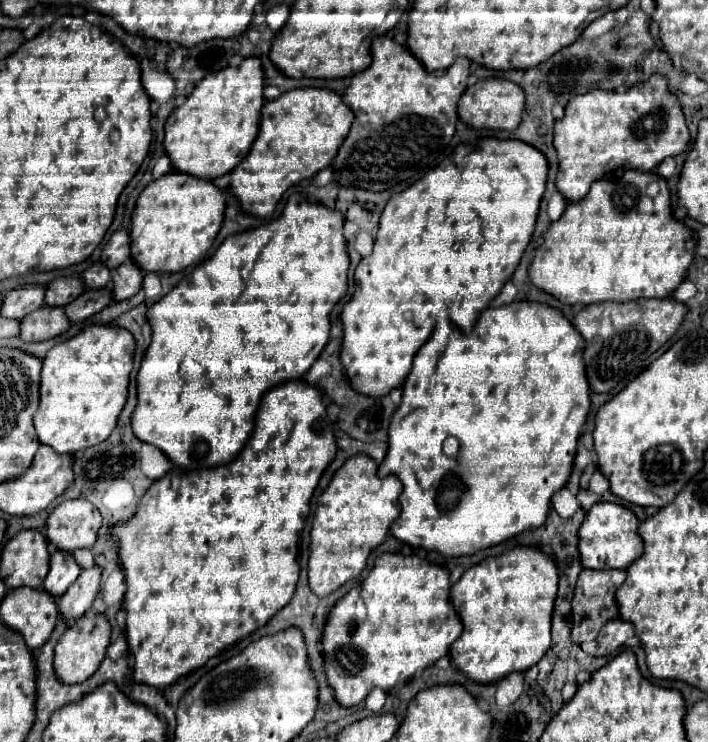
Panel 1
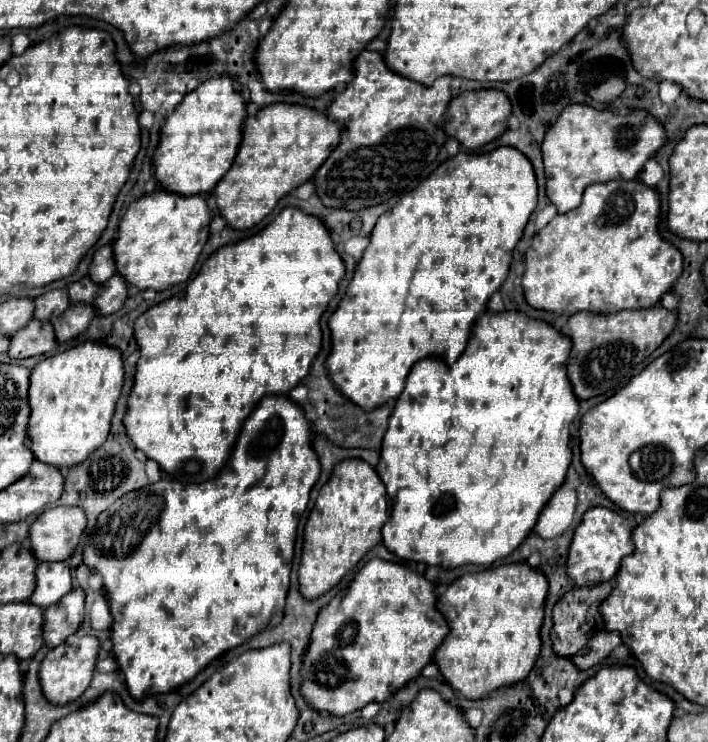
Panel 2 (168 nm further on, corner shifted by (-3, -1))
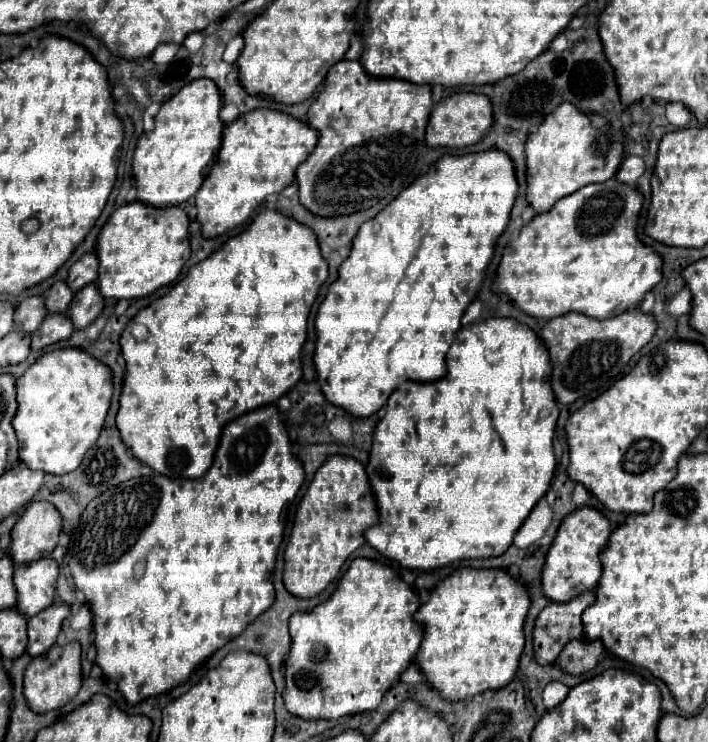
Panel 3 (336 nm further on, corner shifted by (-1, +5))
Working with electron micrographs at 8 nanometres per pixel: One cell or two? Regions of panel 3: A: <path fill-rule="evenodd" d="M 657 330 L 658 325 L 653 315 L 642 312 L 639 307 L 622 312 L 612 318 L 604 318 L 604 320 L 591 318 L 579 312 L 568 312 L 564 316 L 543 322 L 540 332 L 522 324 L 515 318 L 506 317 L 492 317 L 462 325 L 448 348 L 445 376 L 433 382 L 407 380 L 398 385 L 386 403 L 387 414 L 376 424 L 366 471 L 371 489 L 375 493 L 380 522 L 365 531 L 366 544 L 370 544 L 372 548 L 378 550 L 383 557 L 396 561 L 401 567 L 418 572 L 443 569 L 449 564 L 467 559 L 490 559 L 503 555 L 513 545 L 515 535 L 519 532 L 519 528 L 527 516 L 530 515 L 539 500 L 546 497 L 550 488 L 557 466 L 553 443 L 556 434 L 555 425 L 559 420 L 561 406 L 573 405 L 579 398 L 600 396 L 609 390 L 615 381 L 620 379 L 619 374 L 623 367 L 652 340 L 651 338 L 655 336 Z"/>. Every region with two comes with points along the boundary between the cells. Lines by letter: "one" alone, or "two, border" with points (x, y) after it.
A: two, border (539, 332), (541, 342), (548, 351), (552, 371), (549, 377), (551, 388), (560, 406)

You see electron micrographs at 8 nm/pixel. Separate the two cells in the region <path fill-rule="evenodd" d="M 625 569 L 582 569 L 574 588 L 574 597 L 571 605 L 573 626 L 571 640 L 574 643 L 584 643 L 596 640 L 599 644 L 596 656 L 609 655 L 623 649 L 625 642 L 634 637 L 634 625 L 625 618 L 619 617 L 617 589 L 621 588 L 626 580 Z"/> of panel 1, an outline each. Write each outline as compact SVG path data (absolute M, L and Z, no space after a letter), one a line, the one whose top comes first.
M582 569L574 588L574 597L571 605L573 626L571 629L571 640L574 643L594 641L607 621L619 616L619 605L617 602L617 589L621 588L626 580L625 569Z
M619 616L611 618L604 624L596 639L599 644L596 656L605 656L614 651L620 651L620 649L623 649L625 642L634 635L636 635L636 632L630 621L625 621L625 618Z

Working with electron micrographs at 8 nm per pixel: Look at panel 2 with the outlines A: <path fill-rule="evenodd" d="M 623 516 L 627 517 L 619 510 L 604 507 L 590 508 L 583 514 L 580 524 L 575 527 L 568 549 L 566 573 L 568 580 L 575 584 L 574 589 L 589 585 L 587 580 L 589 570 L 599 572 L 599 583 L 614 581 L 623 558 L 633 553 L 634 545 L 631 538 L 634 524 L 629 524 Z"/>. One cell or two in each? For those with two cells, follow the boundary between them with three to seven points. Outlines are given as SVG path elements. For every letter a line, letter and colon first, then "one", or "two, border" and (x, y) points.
A: one

